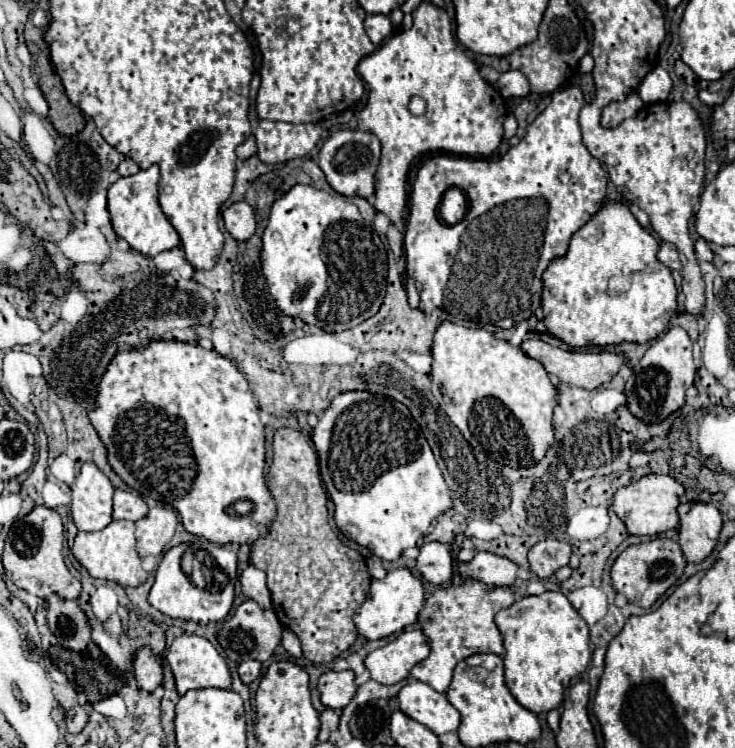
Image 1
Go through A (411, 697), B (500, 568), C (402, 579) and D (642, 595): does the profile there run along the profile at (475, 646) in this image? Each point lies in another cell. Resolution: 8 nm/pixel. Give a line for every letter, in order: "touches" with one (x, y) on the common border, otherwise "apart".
A: touches (428, 684)
B: touches (487, 585)
C: touches (420, 609)
D: apart

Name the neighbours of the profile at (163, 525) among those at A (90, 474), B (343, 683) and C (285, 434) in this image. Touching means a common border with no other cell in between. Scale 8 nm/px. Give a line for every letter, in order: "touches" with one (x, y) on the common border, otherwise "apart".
A: apart
B: apart
C: apart

